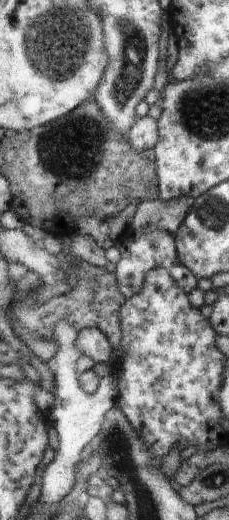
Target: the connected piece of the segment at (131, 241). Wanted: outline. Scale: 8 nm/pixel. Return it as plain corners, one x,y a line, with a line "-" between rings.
131,225
118,236
114,241
114,247
118,248
120,262
116,264
115,278
117,279
120,293
128,300
135,296
144,285
148,272
156,268
162,268
175,281
186,295
190,295
192,290
198,288
199,281
182,264
178,262
178,254
175,248
175,236
170,235
166,230
147,225
140,229
134,229

